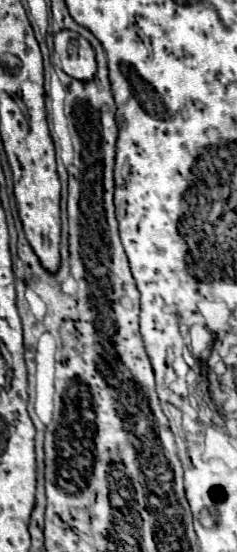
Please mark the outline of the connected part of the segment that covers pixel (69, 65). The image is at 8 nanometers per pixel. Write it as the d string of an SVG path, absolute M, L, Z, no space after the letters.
M58 31L54 35L54 52L60 55L62 71L76 81L92 81L96 75L96 57L90 43L74 31Z

